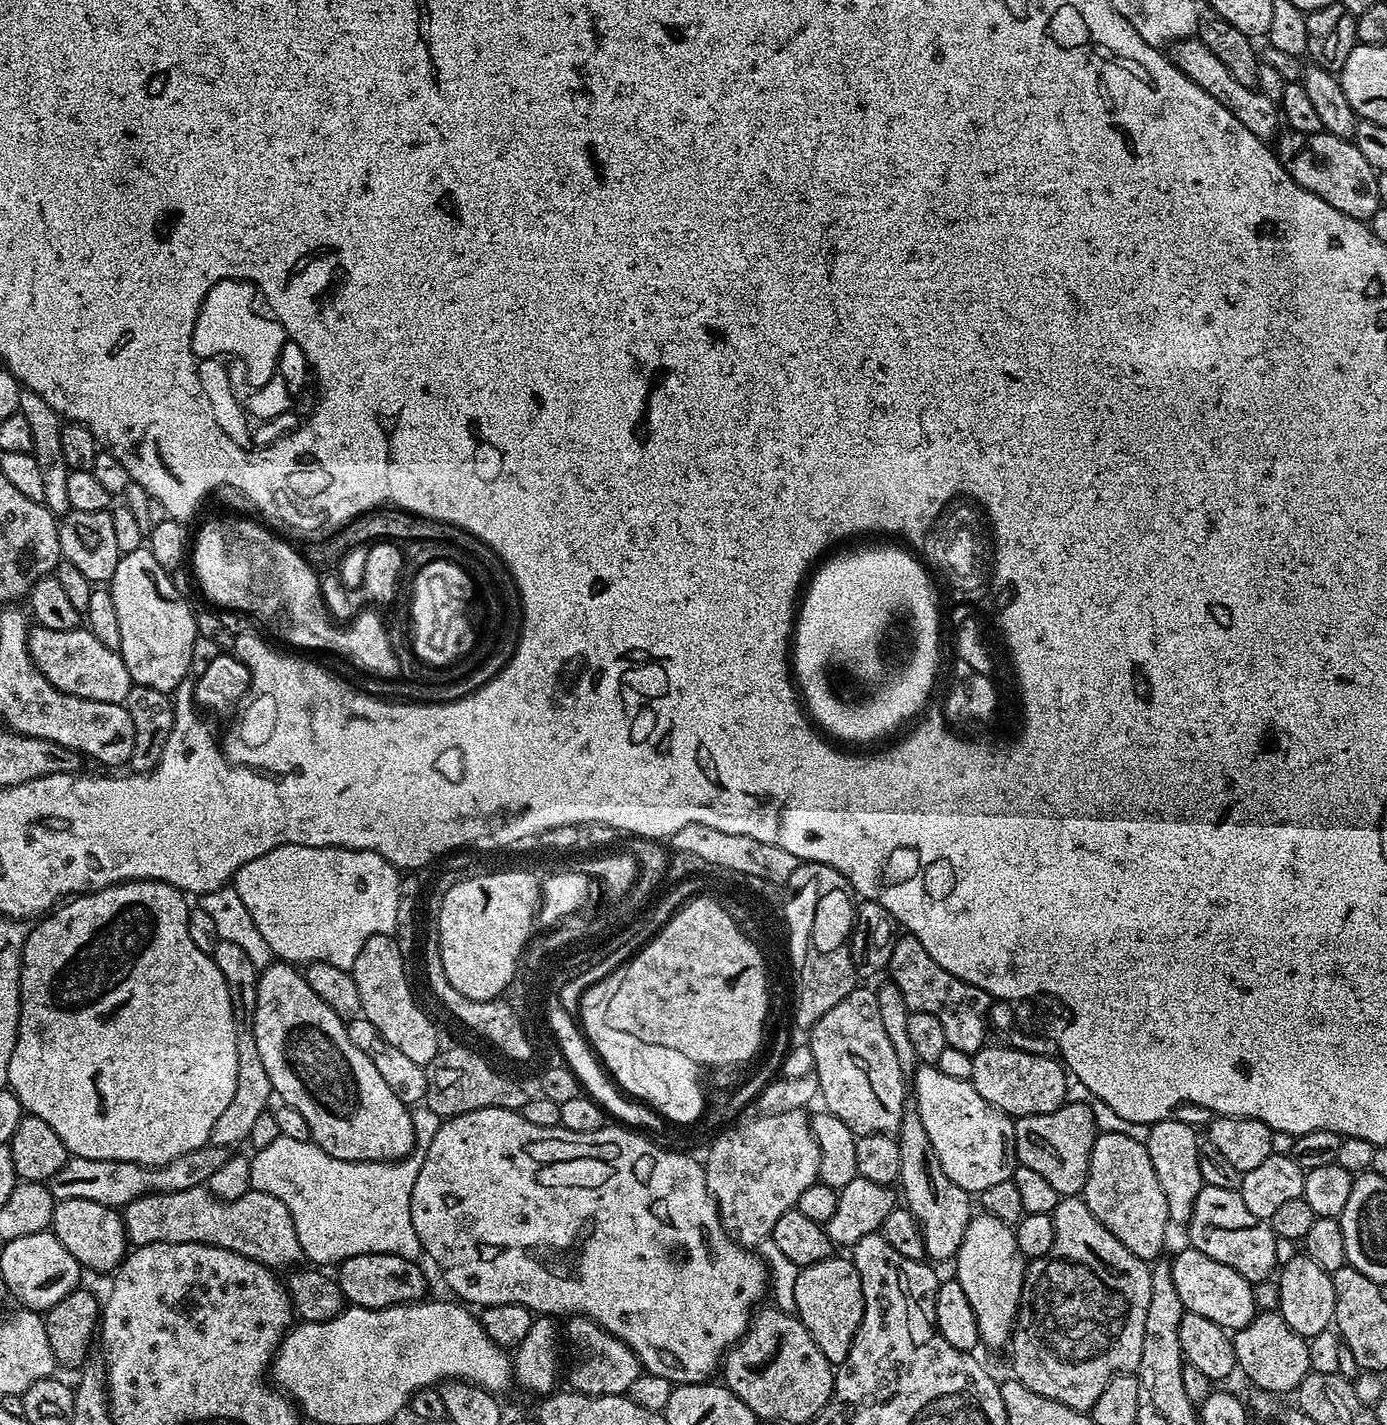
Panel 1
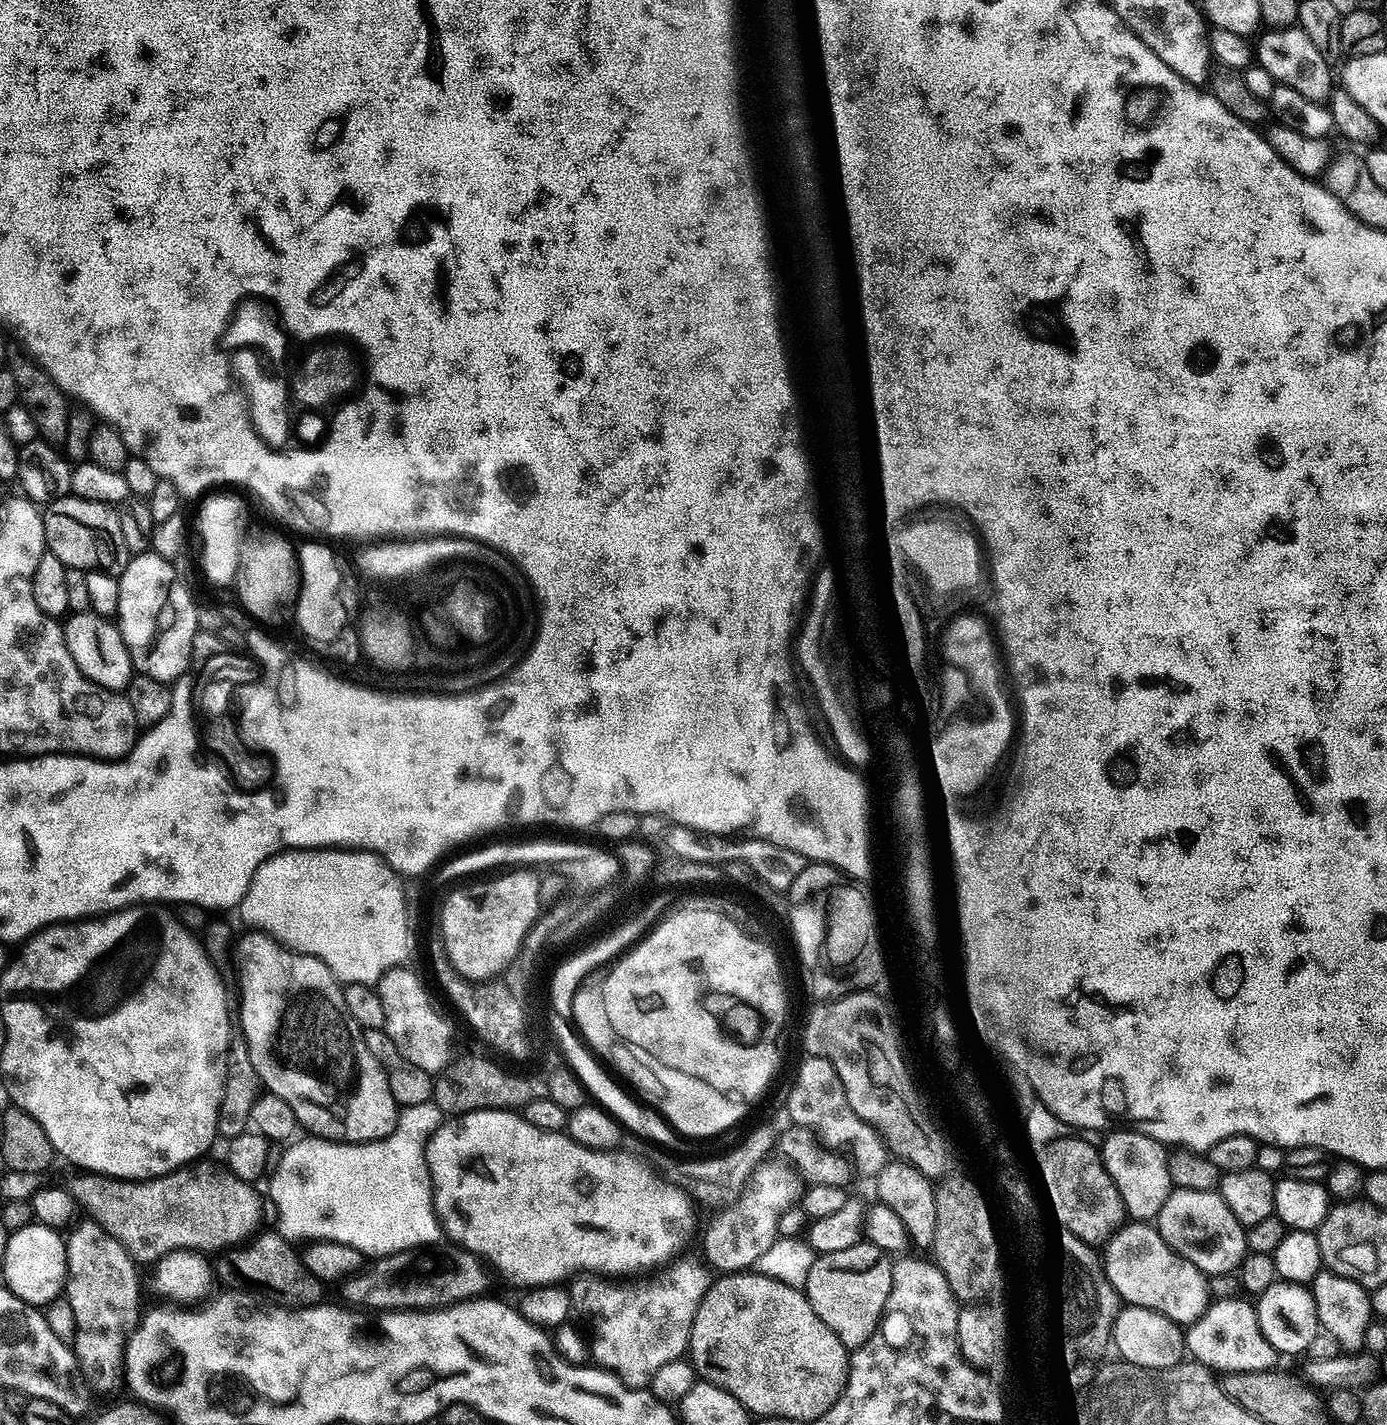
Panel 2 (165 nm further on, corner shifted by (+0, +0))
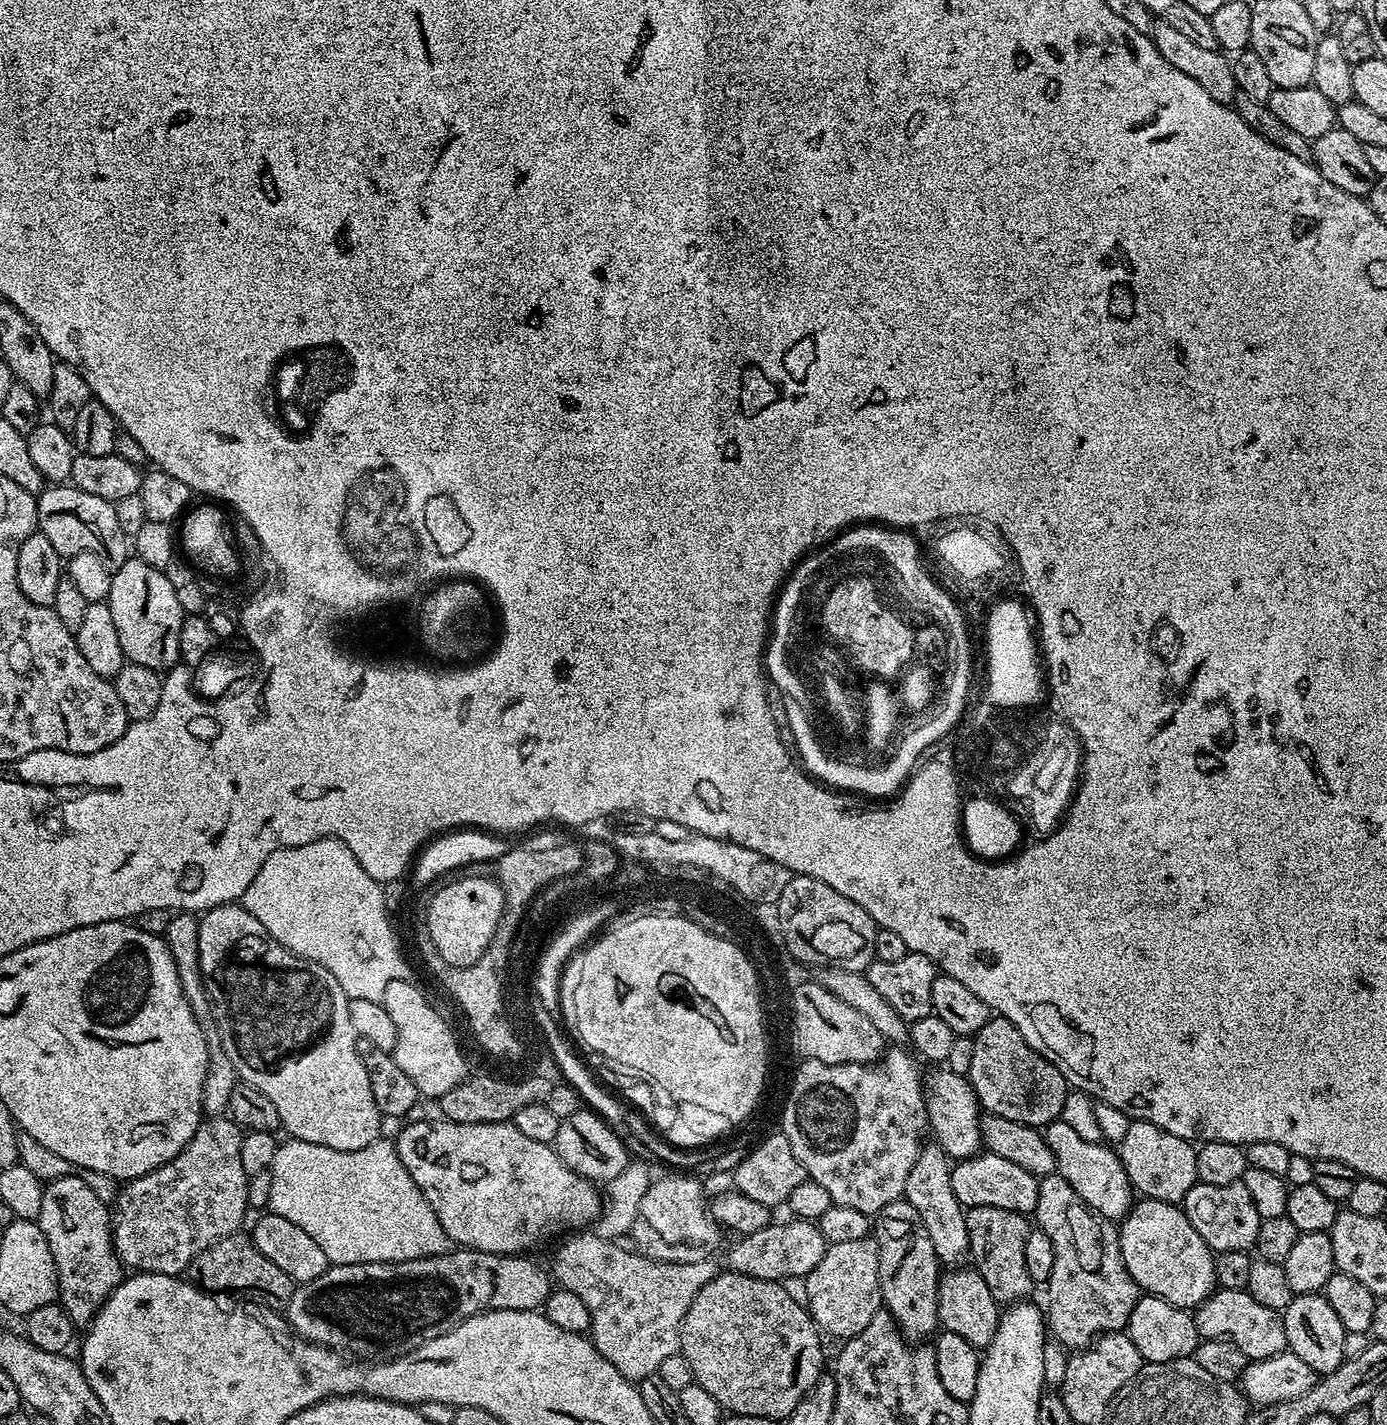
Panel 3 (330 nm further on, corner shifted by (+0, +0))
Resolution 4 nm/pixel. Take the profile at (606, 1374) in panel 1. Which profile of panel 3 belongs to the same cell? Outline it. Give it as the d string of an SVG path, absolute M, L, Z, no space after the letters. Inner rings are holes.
M592 1230L573 1233L566 1239L557 1248L550 1268L561 1287L570 1289L578 1298L582 1298L582 1302L586 1302L586 1310L590 1310L592 1319L592 1343L628 1380L641 1382L655 1377L662 1362L677 1355L680 1327L686 1310L690 1310L690 1302L694 1302L698 1290L702 1290L702 1286L706 1286L718 1274L715 1259L700 1258L695 1261L697 1264L667 1264L664 1260L647 1260L636 1252L619 1248L619 1243L604 1239Z

